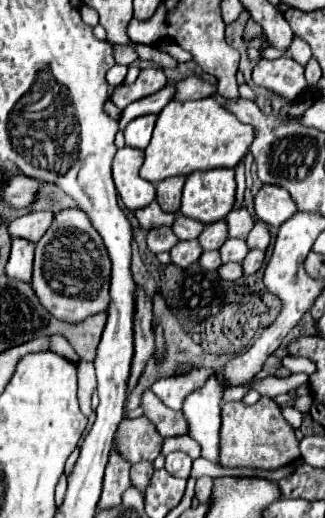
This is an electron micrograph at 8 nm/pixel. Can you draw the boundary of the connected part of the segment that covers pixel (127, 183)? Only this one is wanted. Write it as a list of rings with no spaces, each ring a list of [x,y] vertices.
[[[134,147],[118,149],[112,165],[114,183],[120,199],[130,211],[142,209],[154,201],[154,185],[138,175],[144,161],[144,151]]]

